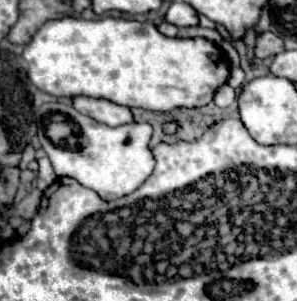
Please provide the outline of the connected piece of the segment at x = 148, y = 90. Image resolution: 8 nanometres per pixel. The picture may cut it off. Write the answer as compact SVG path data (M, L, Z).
M67 17L67 19L55 19L45 23L33 37L33 41L29 45L25 45L23 51L23 59L29 63L29 81L39 87L45 93L51 93L55 97L75 97L75 95L89 95L89 97L103 97L109 99L117 105L125 105L125 107L141 107L147 111L173 111L179 107L205 107L213 101L215 91L227 83L229 79L229 59L223 53L223 49L219 45L215 45L213 41L207 41L203 37L197 39L179 39L179 37L163 37L163 33L159 33L159 29L151 23L151 21L135 21L135 19L123 19L123 17L101 17L95 21L85 21L85 19L75 19L75 17Z

